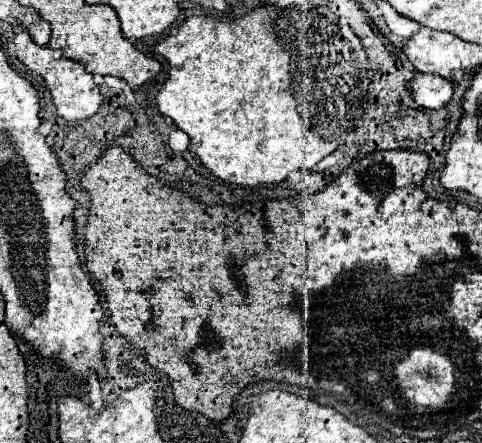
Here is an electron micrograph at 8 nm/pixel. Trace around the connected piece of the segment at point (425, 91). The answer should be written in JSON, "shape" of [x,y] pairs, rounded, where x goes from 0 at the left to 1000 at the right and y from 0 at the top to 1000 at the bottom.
{"shape":[[[863,167],[851,185],[842,185],[859,230],[884,248],[913,248],[938,221],[938,190],[917,181],[917,172],[900,167]]]}

